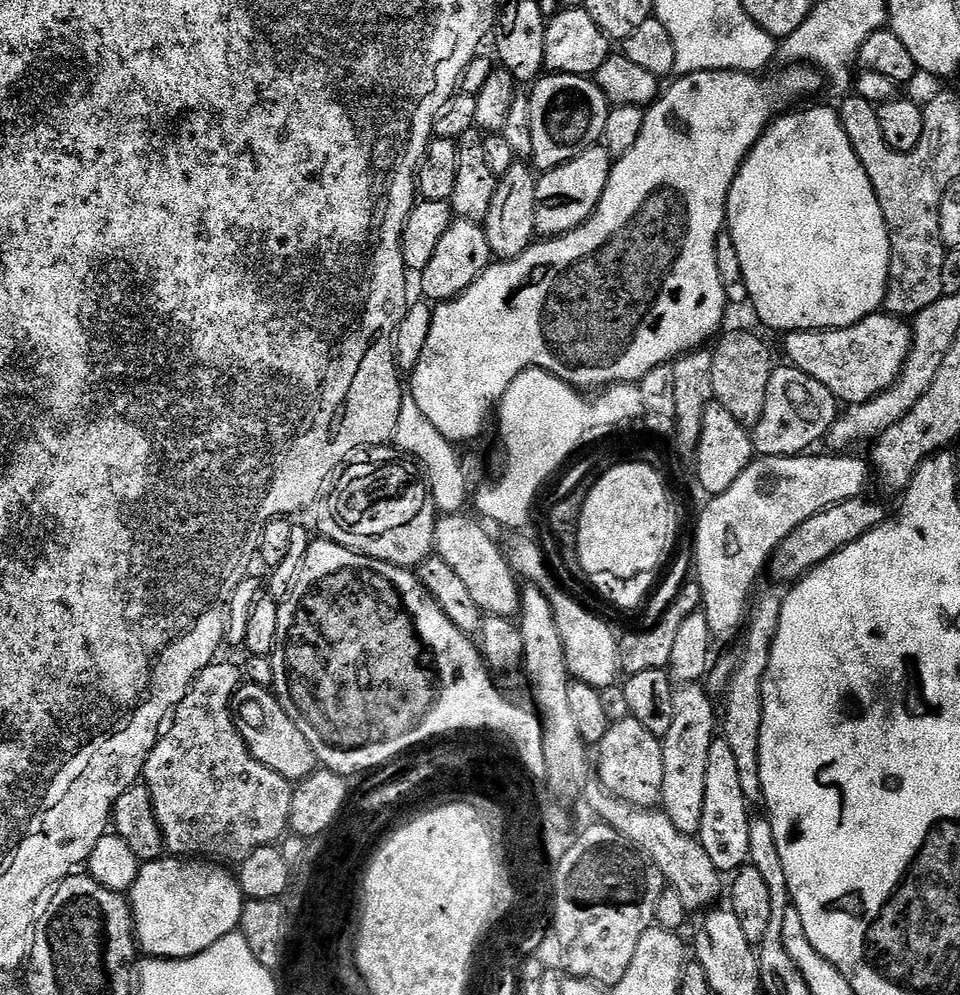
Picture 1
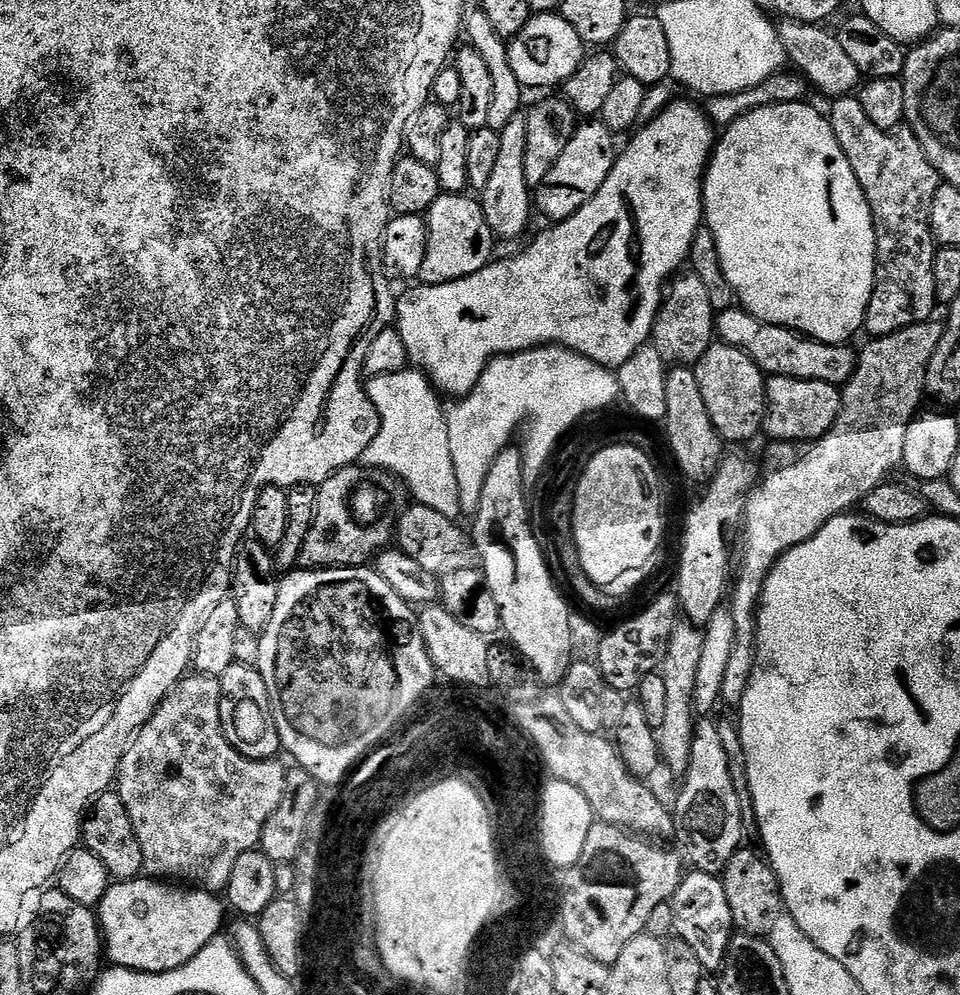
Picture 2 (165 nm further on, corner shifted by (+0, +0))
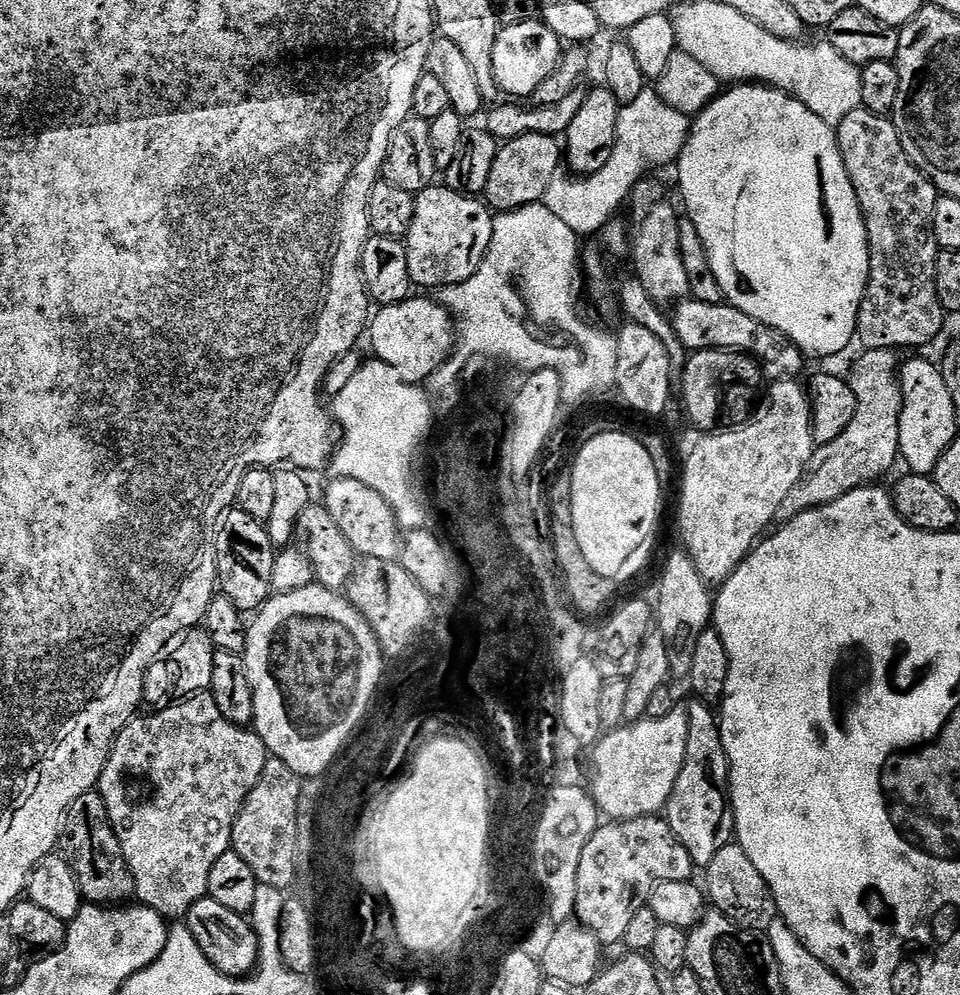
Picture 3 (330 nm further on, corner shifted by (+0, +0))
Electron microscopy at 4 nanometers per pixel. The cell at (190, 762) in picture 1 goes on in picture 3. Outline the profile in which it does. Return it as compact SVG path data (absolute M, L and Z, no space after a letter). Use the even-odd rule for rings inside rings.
M210 694L190 696L148 715L152 716L133 716L131 722L116 735L112 753L108 755L100 775L98 791L106 802L112 829L130 866L136 887L135 899L165 920L180 922L187 917L194 902L208 896L210 870L214 870L214 862L231 849L234 822L250 790L258 786L270 753L255 730L231 724L222 718L222 710L218 710L218 702L214 702ZM124 776L145 780L152 787L152 797L141 804L127 800L124 797Z

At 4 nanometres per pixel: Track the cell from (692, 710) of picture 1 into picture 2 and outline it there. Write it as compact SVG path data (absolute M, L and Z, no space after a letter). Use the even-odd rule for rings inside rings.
M687 622L677 623L670 634L670 646L666 646L666 654L659 666L662 683L666 685L666 718L662 718L662 726L654 729L661 765L676 775L683 777L690 764L690 746L694 738L694 730L698 717L692 711L694 702L694 678L698 678L698 662L702 659L702 642L704 633L697 625Z

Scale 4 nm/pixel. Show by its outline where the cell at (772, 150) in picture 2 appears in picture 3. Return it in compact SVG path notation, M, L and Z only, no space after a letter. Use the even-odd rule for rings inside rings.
M737 83L735 86L725 87L694 116L692 132L678 161L679 168L680 196L684 199L683 211L698 229L698 238L702 238L702 246L706 246L706 258L710 258L710 270L714 270L714 278L718 278L718 286L724 292L725 301L732 307L742 310L742 314L750 314L750 318L786 334L786 338L795 342L808 358L836 356L848 343L853 343L858 310L868 285L870 254L862 210L858 206L854 186L846 174L842 154L838 150L835 127L818 118L802 102L788 96L781 89L769 87L767 84Z

